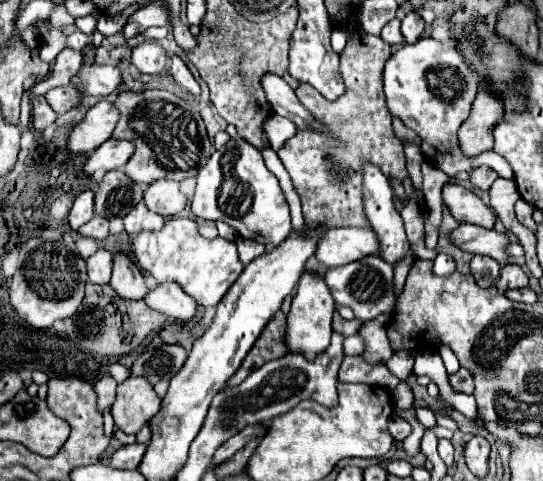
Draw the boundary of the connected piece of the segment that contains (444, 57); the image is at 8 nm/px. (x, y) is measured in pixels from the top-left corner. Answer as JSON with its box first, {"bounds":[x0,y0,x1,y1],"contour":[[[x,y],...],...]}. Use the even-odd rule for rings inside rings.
{"bounds":[385,38,513,178],"contour":[[[419,38],[415,44],[403,44],[385,64],[385,96],[387,108],[393,118],[399,118],[407,128],[411,128],[421,138],[421,150],[427,160],[441,168],[449,178],[457,172],[473,172],[477,166],[489,166],[503,178],[513,178],[509,162],[495,152],[481,152],[471,160],[459,152],[457,130],[471,114],[473,100],[477,94],[479,76],[475,68],[465,60],[465,56],[455,46],[443,46],[433,38]],[[463,78],[461,92],[451,92],[455,80]]]}

